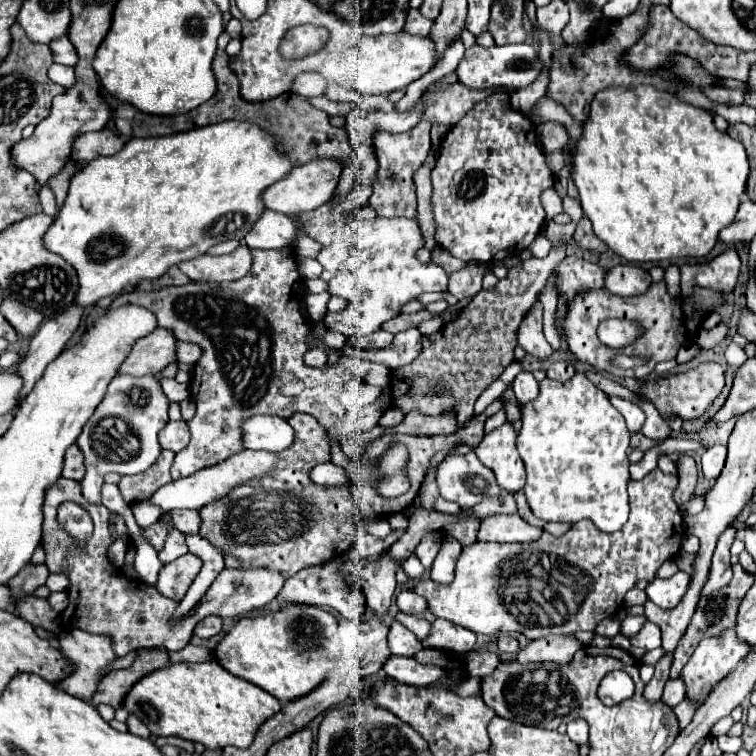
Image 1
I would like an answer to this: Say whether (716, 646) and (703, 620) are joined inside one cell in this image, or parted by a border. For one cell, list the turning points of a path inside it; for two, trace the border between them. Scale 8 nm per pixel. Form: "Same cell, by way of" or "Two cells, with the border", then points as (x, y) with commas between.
Two cells, with the border (681, 676), (681, 668), (688, 663), (689, 658), (694, 654), (696, 647), (698, 647), (703, 638), (713, 637), (726, 629), (734, 628)

